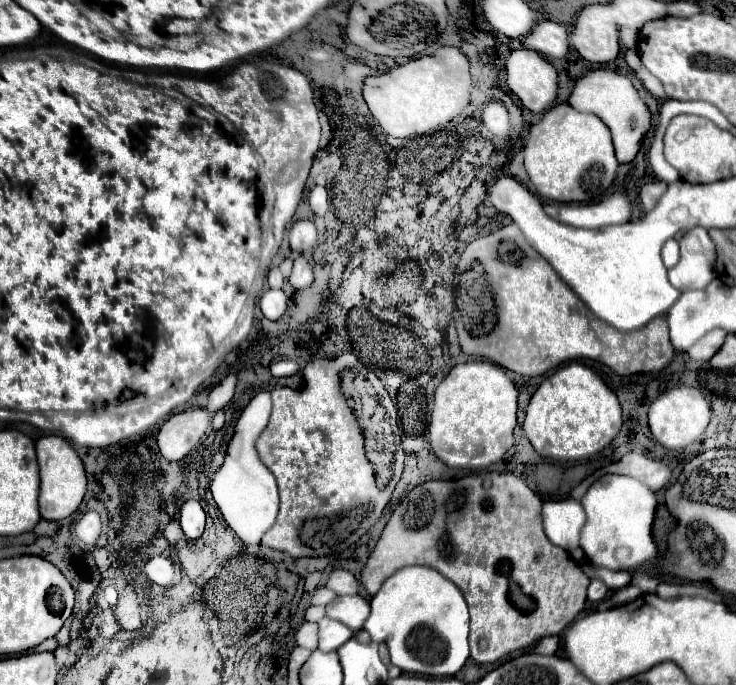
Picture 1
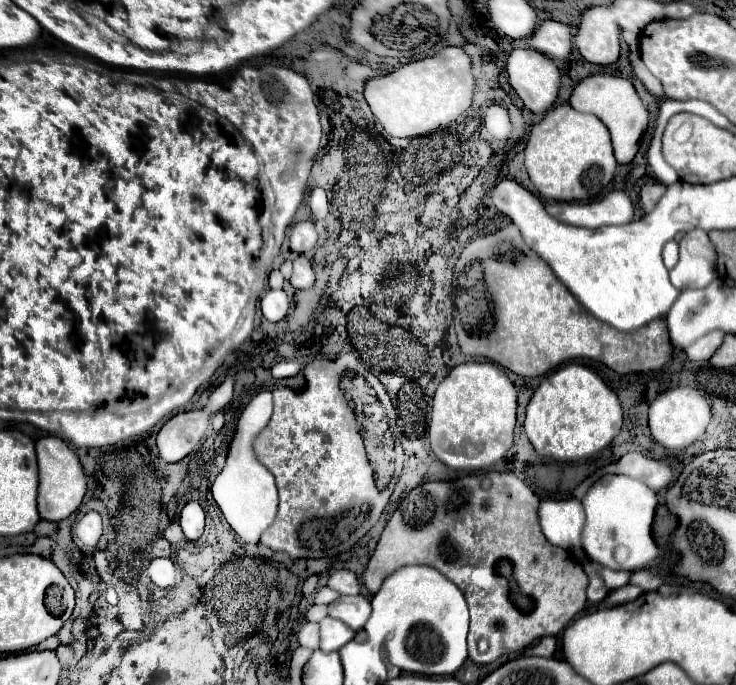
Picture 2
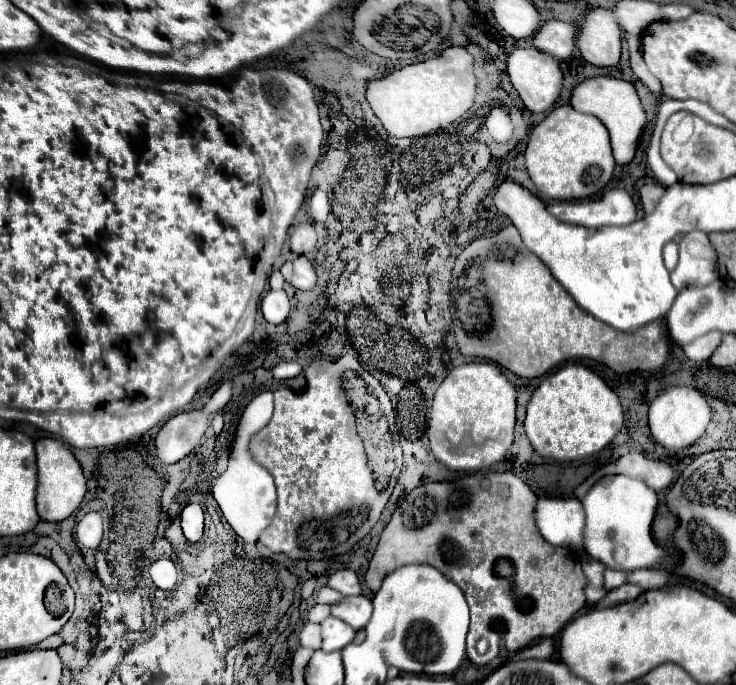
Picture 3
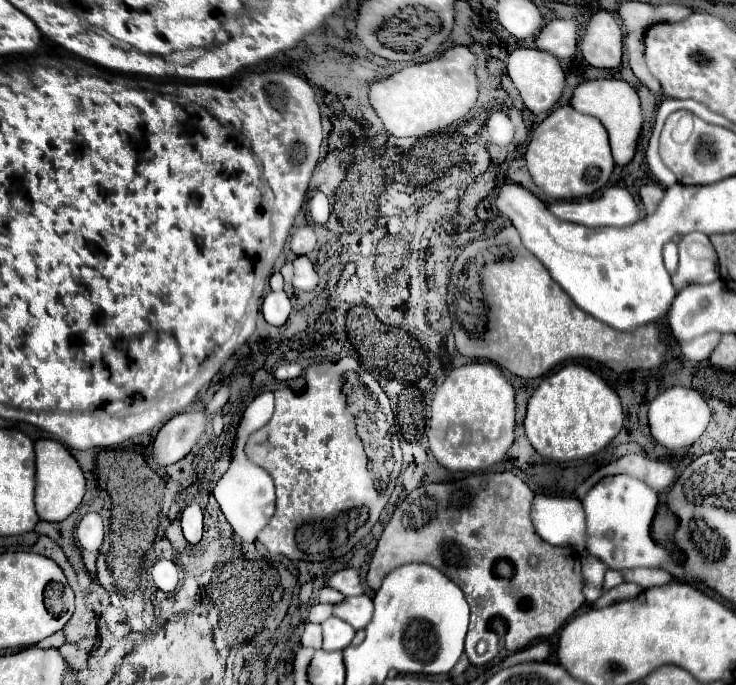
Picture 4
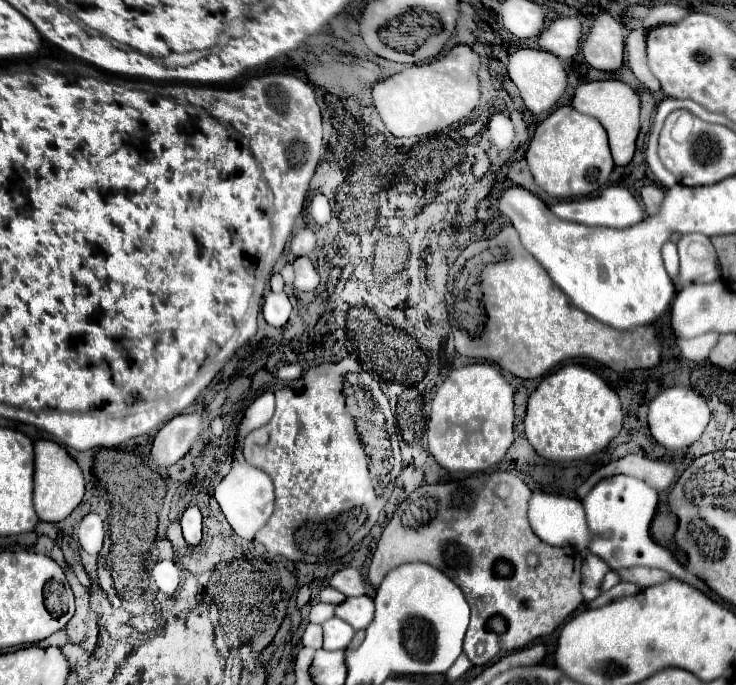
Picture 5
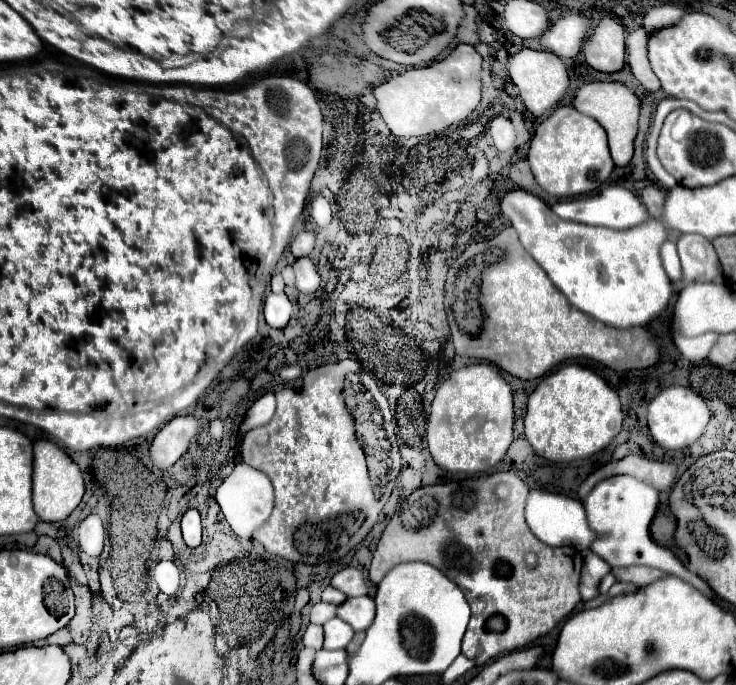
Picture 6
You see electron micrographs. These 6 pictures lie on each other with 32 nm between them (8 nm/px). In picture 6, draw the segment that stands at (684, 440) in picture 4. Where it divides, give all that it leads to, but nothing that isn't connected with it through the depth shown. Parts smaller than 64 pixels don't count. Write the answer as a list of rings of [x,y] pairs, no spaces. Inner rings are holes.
[[[684,386],[664,388],[656,398],[652,398],[652,402],[648,406],[650,434],[652,434],[654,442],[658,442],[666,450],[680,450],[680,448],[690,446],[692,442],[696,442],[702,436],[708,420],[710,420],[710,410],[706,406],[704,398],[698,396],[692,388],[684,388]]]

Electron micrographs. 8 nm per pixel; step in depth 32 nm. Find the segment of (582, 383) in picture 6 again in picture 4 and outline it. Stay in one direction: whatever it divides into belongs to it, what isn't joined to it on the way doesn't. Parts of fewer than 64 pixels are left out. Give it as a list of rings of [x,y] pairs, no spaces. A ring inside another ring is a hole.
[[[566,364],[546,376],[528,402],[524,428],[530,444],[540,456],[556,462],[588,458],[606,448],[622,430],[624,412],[618,394],[592,370],[580,364]]]

